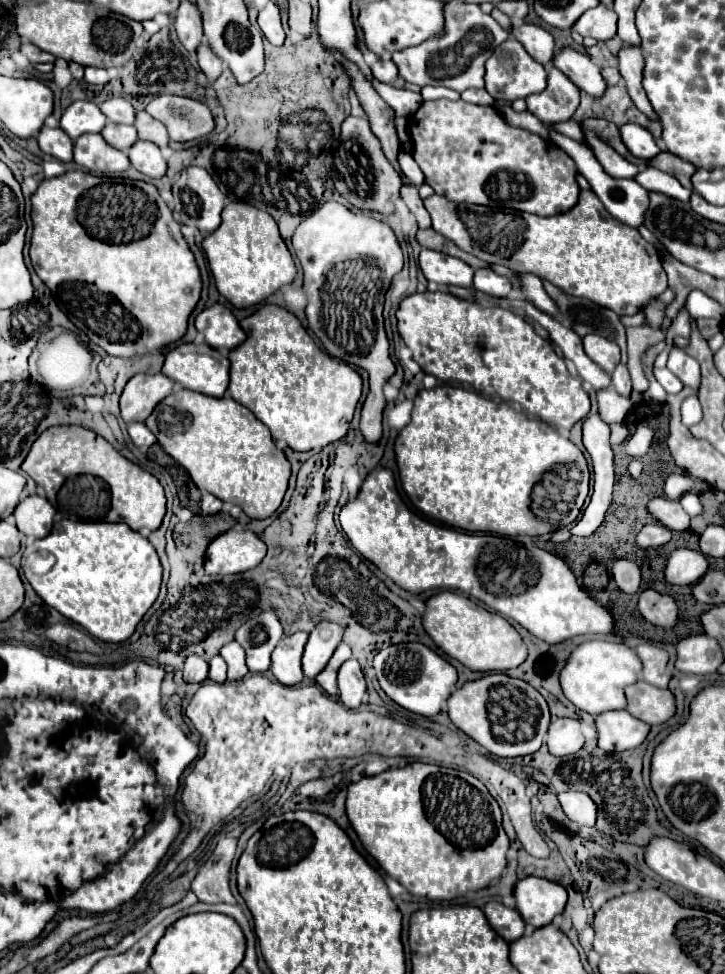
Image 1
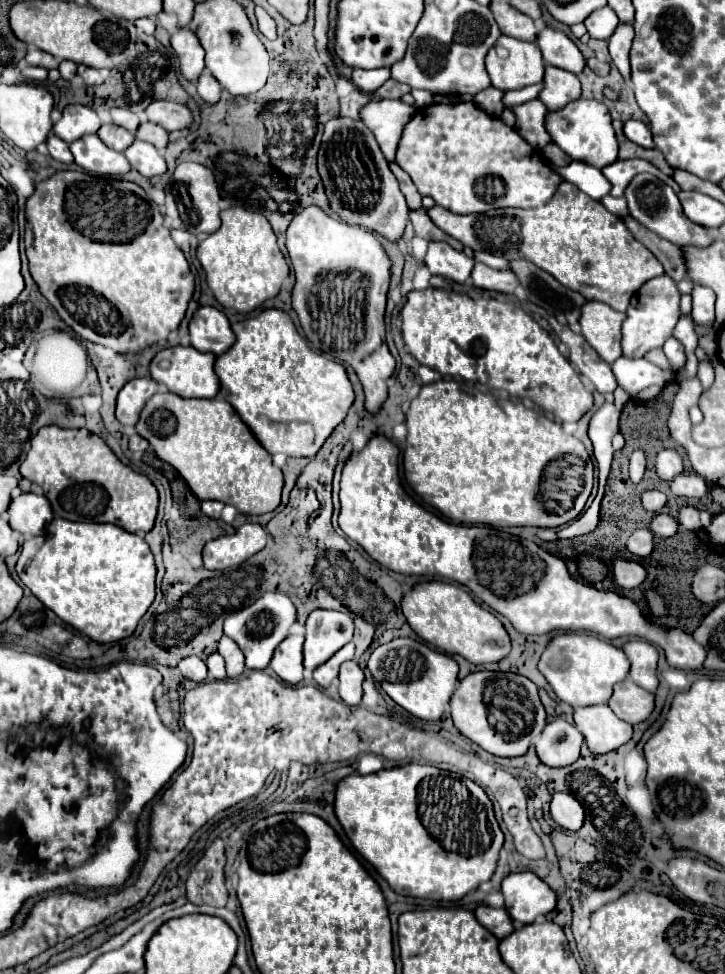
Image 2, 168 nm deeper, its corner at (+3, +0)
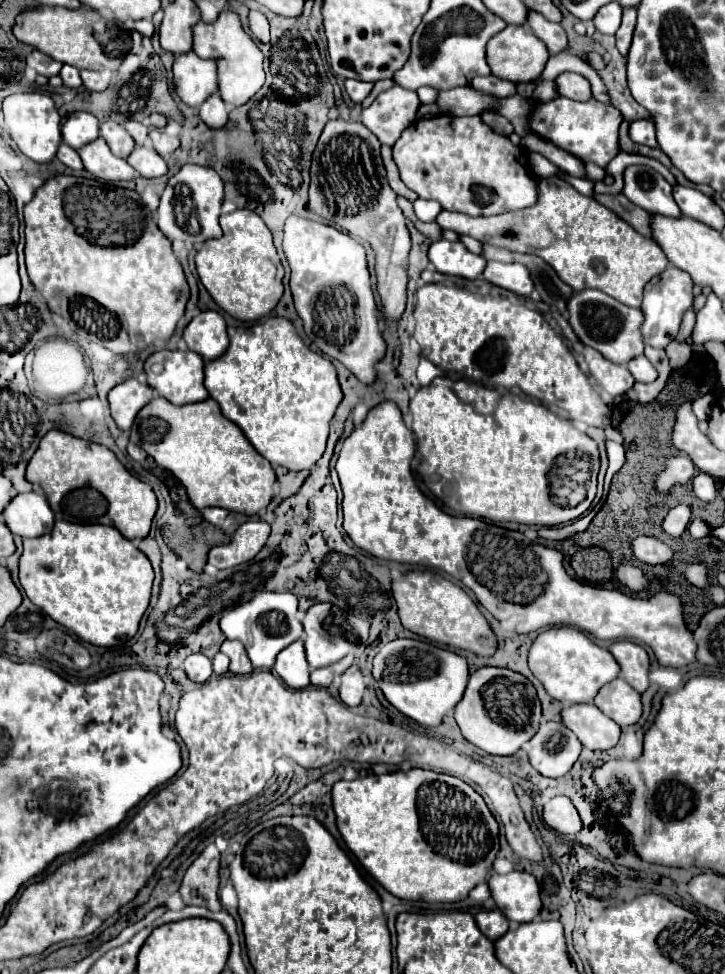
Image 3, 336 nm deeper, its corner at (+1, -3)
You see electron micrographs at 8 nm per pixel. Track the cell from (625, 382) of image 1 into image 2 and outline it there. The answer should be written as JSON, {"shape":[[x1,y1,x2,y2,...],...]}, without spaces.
{"shape":[[656,276,644,284,636,296,632,296,632,302,628,306,628,318,622,326,622,350,626,356,644,356,652,348,660,348,668,336,672,336,672,330,680,318,680,292,676,288,676,282,668,276]]}

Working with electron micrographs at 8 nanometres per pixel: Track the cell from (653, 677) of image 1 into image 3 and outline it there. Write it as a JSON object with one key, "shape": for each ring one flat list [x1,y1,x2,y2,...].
{"shape":[[616,641,610,647,610,653,618,659,622,667,622,679,628,681,638,693,644,693,650,685,648,671,650,671,650,659,642,645,632,641]]}

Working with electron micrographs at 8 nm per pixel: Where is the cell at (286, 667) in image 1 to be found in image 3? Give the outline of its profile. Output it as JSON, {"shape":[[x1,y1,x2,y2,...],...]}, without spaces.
{"shape":[[298,639,290,647,286,647,286,651,282,651,282,655,278,655,274,669,288,687,292,687,292,689,308,687,310,671,308,671,308,663,306,663,306,655,304,655,304,641]]}

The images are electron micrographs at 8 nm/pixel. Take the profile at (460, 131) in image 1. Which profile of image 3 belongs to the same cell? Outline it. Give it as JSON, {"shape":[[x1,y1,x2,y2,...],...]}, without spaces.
{"shape":[[440,113,430,119,416,119,410,127,406,127,406,131,394,143,392,151,402,181,420,199,434,199,446,211,458,211,470,217,488,217,526,209,538,201,538,179,530,173,528,151,522,145,514,145,506,135,494,133,480,115,454,117]]}

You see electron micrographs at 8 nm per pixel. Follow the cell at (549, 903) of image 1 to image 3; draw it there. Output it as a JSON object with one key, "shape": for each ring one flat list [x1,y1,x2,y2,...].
{"shape":[[512,871,506,875,494,873,488,879,492,897,498,909,516,923,530,923,542,911,538,881,530,873]]}

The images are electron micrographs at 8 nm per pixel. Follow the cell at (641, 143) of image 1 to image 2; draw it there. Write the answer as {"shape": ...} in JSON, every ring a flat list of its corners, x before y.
{"shape":[[628,120,624,122,624,134,628,140,636,142,638,146,642,148,654,148,654,142,652,142,652,132,650,128,640,122,640,120]]}

